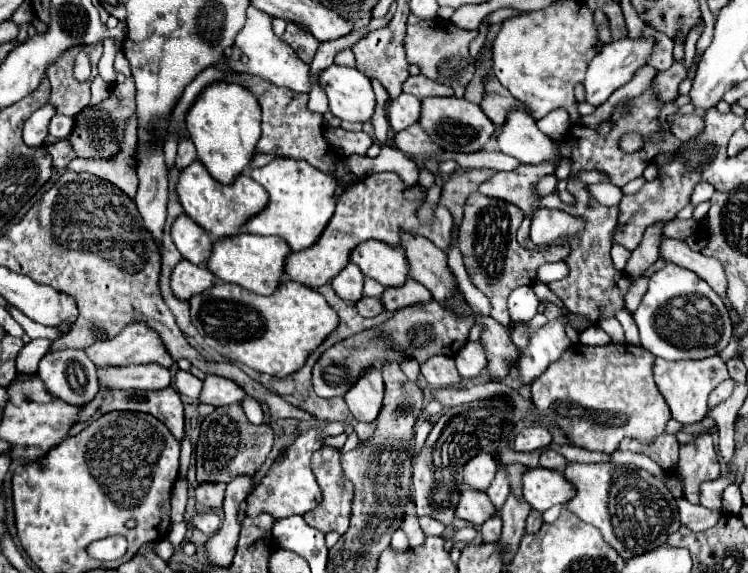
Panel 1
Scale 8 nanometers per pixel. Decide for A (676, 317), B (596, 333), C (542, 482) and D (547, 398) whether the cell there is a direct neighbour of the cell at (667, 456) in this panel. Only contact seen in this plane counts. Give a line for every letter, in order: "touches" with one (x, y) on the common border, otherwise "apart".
A: apart
B: apart
C: apart
D: touches (639, 439)

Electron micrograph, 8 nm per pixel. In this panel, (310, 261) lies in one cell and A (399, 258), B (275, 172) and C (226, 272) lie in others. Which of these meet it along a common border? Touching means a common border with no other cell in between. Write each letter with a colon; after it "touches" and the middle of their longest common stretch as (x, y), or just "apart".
A: touches (373, 240)
B: touches (324, 228)
C: touches (285, 264)

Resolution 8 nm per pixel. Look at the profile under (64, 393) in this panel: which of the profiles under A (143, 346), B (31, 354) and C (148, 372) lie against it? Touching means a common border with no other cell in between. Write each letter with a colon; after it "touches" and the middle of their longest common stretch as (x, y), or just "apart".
A: touches (89, 357)
B: touches (39, 361)
C: touches (97, 376)

